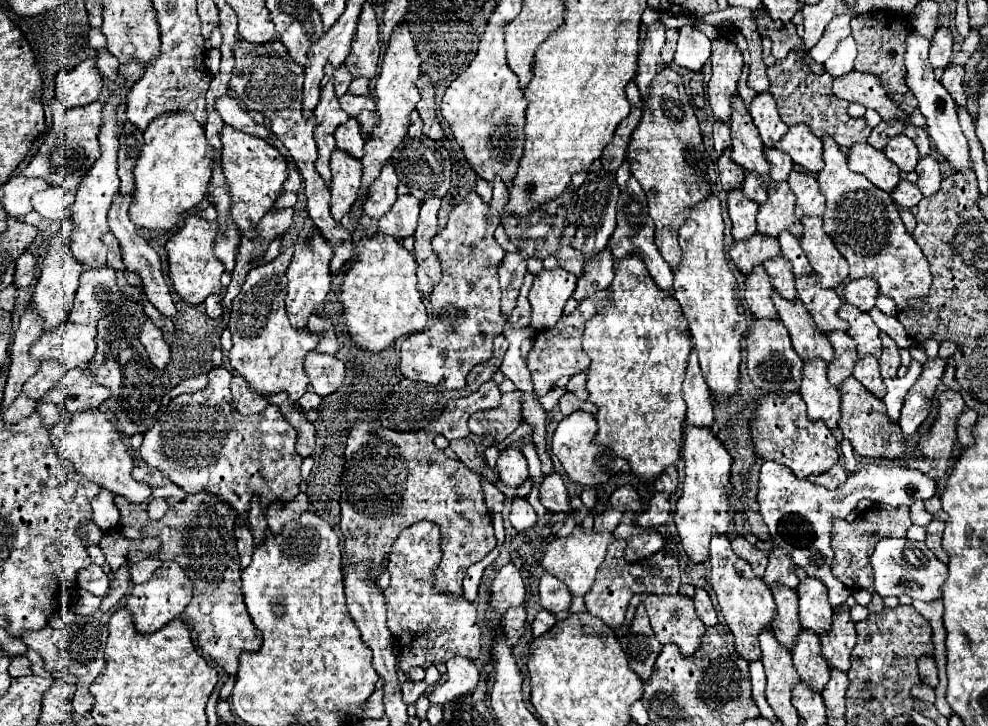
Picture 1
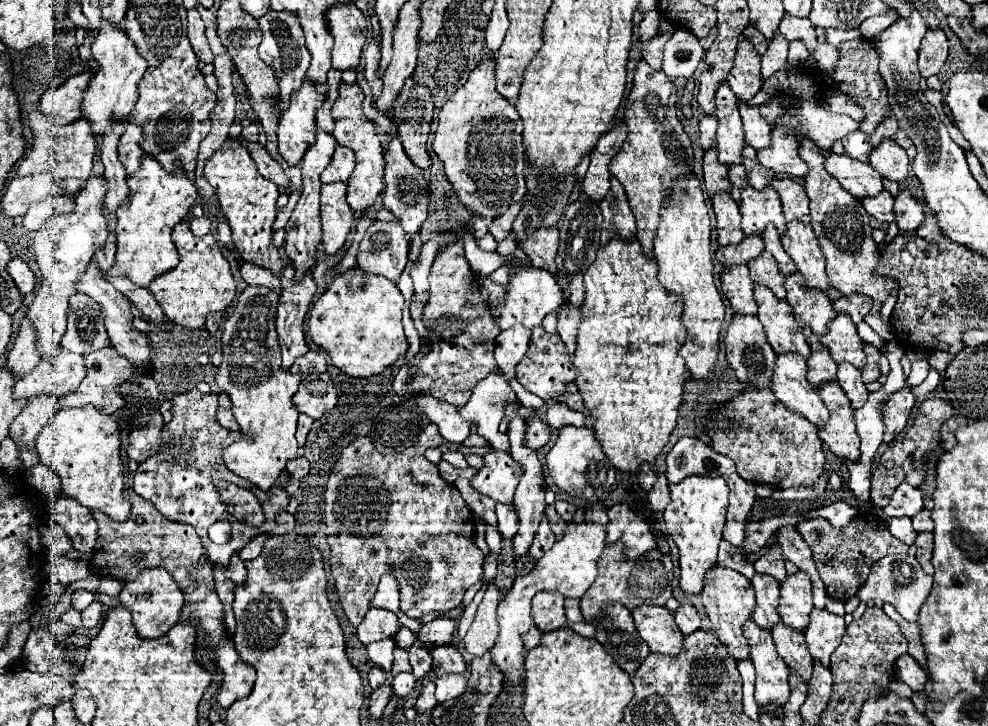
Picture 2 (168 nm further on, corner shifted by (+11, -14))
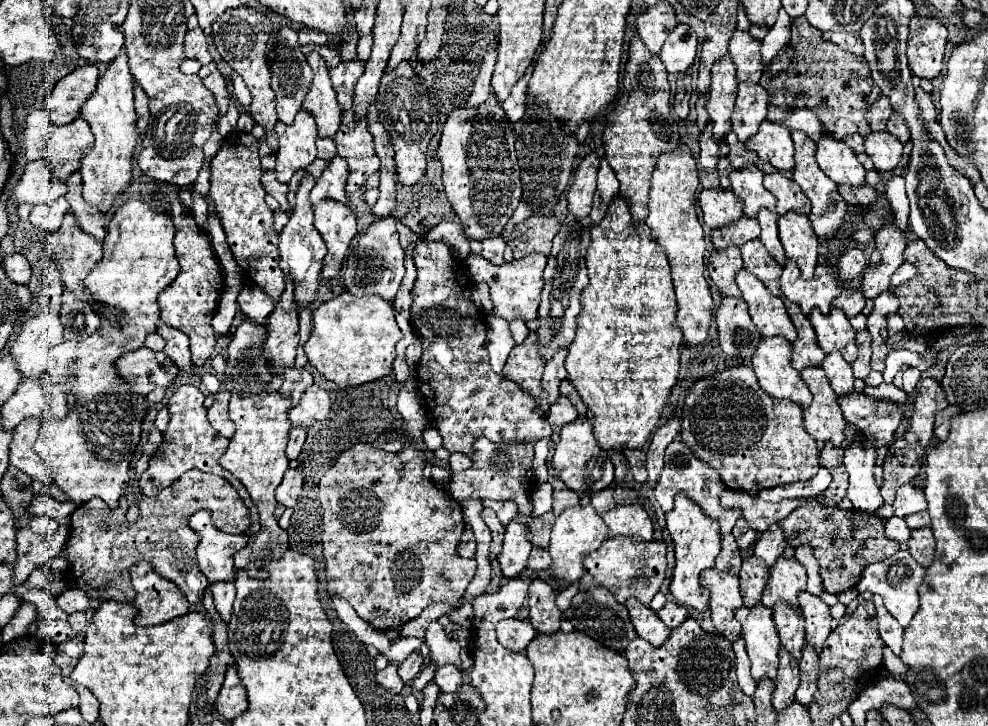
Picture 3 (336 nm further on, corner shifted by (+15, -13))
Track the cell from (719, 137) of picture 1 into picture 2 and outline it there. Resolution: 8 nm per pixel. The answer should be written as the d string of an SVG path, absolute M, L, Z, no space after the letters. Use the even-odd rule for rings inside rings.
M702 114L700 118L700 144L704 150L708 150L710 146L714 146L714 138L716 138L716 118L710 114Z

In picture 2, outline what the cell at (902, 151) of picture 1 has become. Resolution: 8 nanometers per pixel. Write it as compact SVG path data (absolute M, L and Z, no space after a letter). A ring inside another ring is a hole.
M884 140L870 154L870 166L878 170L880 176L898 184L904 182L908 176L908 162L910 160L906 156L906 150L894 140Z

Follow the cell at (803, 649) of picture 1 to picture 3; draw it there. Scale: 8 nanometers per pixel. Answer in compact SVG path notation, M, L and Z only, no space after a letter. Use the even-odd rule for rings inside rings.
M776 603L774 607L774 623L776 631L780 635L782 647L800 661L802 649L804 649L804 619L800 611L792 609L788 603Z

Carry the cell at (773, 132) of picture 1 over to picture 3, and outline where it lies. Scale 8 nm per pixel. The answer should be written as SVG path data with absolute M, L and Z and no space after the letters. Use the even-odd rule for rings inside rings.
M756 83L738 85L736 107L730 121L732 121L732 131L738 135L742 143L746 143L760 129L760 123L766 119L766 105L768 105L768 93L764 91L764 87Z

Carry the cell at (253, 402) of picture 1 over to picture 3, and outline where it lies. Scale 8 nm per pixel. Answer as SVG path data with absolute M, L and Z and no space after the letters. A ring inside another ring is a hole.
M218 391L214 395L212 407L208 409L208 419L210 419L212 427L224 437L232 437L234 435L234 423L228 417L228 399L230 399L228 391Z

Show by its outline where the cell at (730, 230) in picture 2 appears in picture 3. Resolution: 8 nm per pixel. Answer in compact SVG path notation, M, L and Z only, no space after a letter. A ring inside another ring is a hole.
M706 189L700 193L700 209L704 223L714 231L736 223L742 217L742 203L730 189Z

